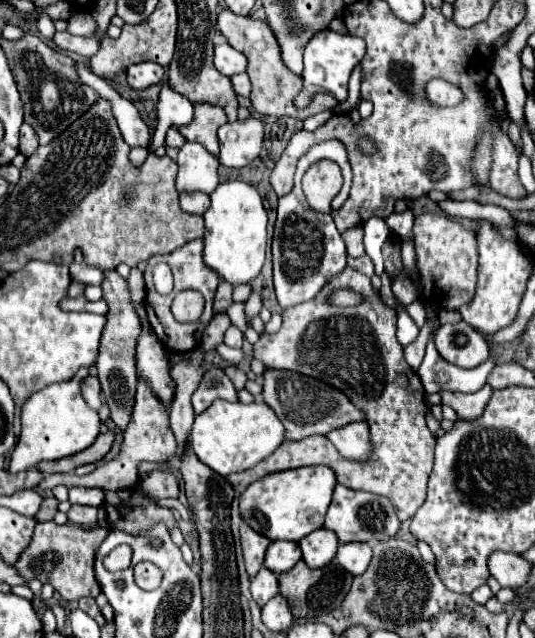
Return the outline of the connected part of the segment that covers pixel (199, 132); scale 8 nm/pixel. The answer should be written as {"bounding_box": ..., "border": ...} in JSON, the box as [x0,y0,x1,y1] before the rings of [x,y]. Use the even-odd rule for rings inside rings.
{"bounding_box":[179,103,227,155],"border":[[[195,103],[195,115],[193,121],[185,127],[179,127],[181,135],[187,141],[201,143],[209,153],[219,155],[219,139],[217,129],[227,121],[227,115],[221,107],[211,103]]]}

